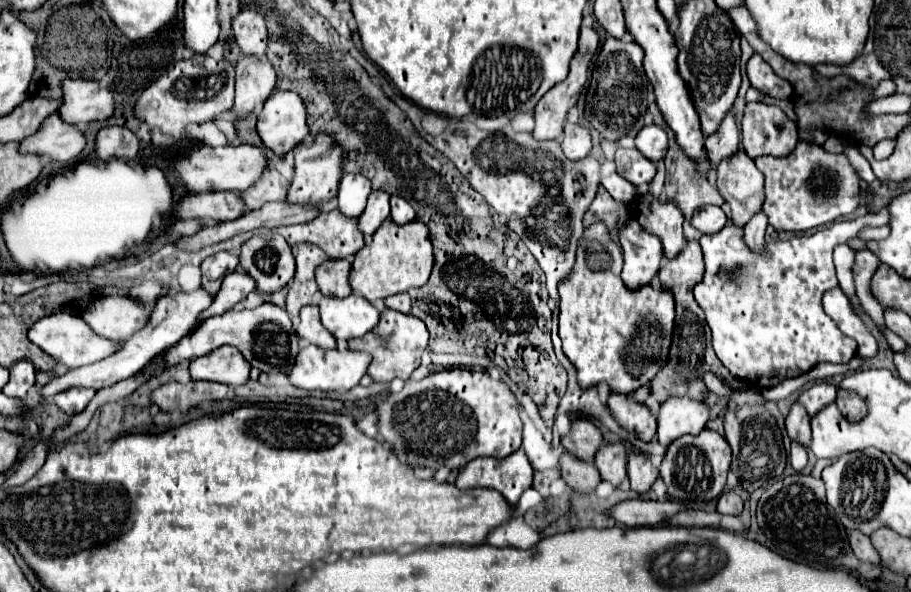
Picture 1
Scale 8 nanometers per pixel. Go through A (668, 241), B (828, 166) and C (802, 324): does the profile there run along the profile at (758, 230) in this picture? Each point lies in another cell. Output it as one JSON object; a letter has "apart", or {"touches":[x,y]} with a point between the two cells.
{"A":"apart","B":{"touches":[766,215]},"C":{"touches":[748,245]}}

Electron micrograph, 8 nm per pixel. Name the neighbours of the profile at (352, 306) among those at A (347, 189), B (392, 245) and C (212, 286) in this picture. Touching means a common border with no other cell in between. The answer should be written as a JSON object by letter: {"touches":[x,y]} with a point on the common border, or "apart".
{"A":"apart","B":{"touches":[362,297]},"C":"apart"}

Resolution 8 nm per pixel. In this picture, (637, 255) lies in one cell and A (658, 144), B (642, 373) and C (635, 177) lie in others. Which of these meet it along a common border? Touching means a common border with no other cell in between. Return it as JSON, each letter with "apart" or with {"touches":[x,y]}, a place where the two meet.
{"A":"apart","B":{"touches":[621,271]},"C":"apart"}

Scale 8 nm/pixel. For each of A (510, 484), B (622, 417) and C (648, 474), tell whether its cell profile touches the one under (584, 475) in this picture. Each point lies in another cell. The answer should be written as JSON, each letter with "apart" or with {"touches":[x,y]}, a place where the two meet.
{"A":"apart","B":"apart","C":"apart"}

